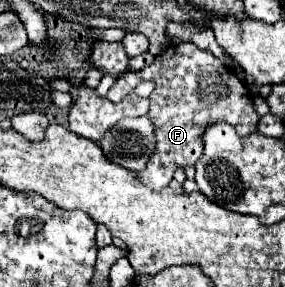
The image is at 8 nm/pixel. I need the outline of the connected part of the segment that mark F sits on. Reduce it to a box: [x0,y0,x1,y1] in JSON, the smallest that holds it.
[107,42,259,190]

